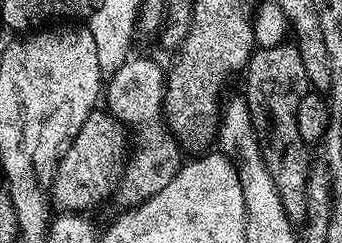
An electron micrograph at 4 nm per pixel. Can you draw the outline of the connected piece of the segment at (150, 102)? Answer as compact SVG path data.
M131 57L126 60L124 65L120 65L120 69L116 69L104 83L105 110L115 115L122 123L129 125L132 128L133 138L134 135L138 138L138 144L135 147L133 144L132 150L129 152L126 167L122 171L122 179L118 182L116 192L116 199L119 199L123 203L121 206L126 209L137 207L148 197L156 197L156 193L160 193L160 189L164 189L164 185L168 185L168 181L172 181L172 177L176 177L176 173L182 168L184 162L183 144L167 126L166 116L163 112L166 78L167 72L156 60Z

